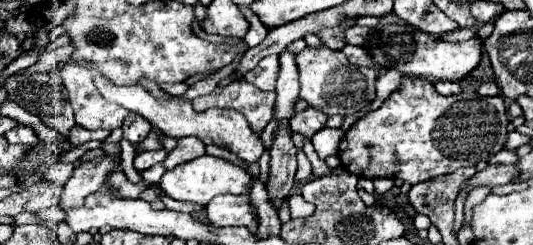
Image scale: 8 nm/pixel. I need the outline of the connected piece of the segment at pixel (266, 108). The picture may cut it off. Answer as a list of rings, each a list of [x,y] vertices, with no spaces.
[[[237,78],[225,88],[215,88],[211,94],[195,98],[191,104],[197,112],[205,112],[213,106],[233,108],[247,118],[253,132],[261,132],[267,126],[269,118],[273,118],[273,102],[273,92],[257,90],[253,84],[245,82],[243,78]]]

